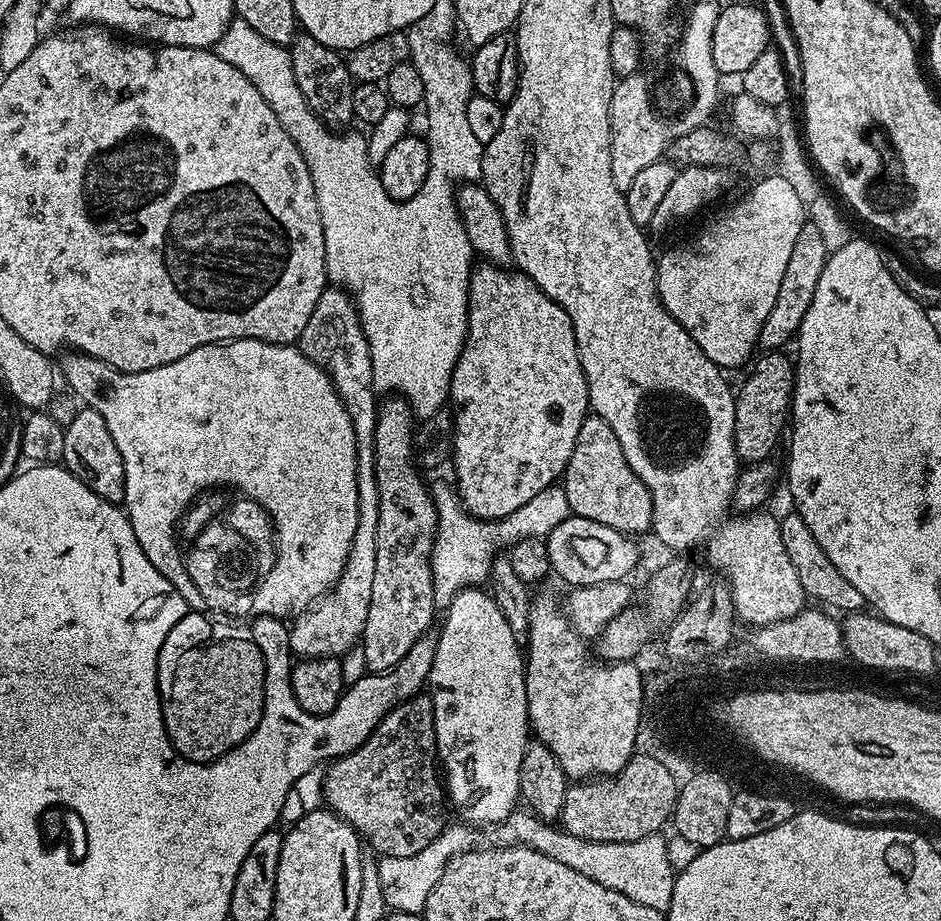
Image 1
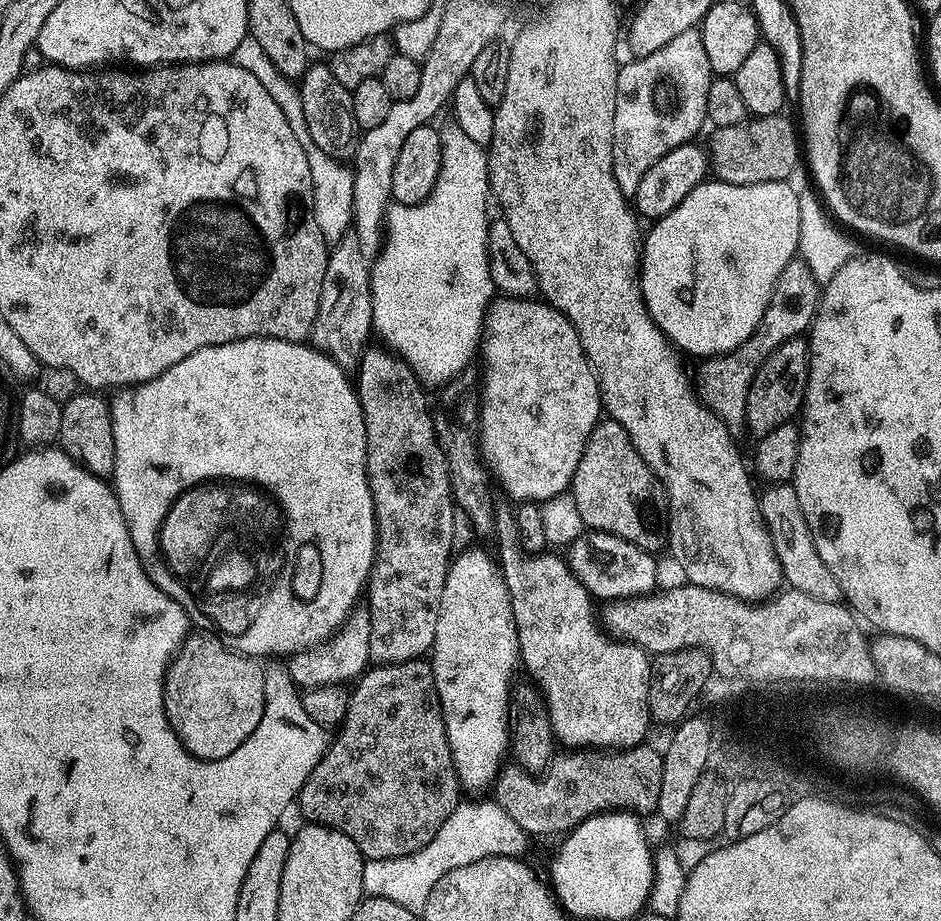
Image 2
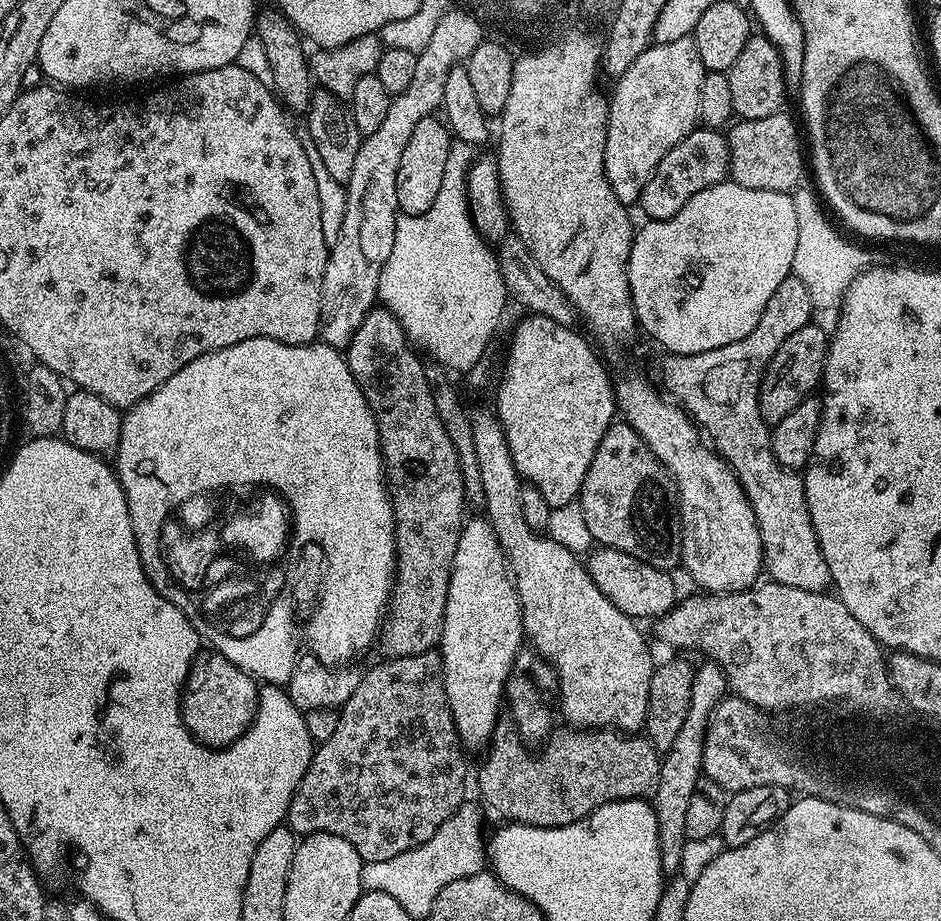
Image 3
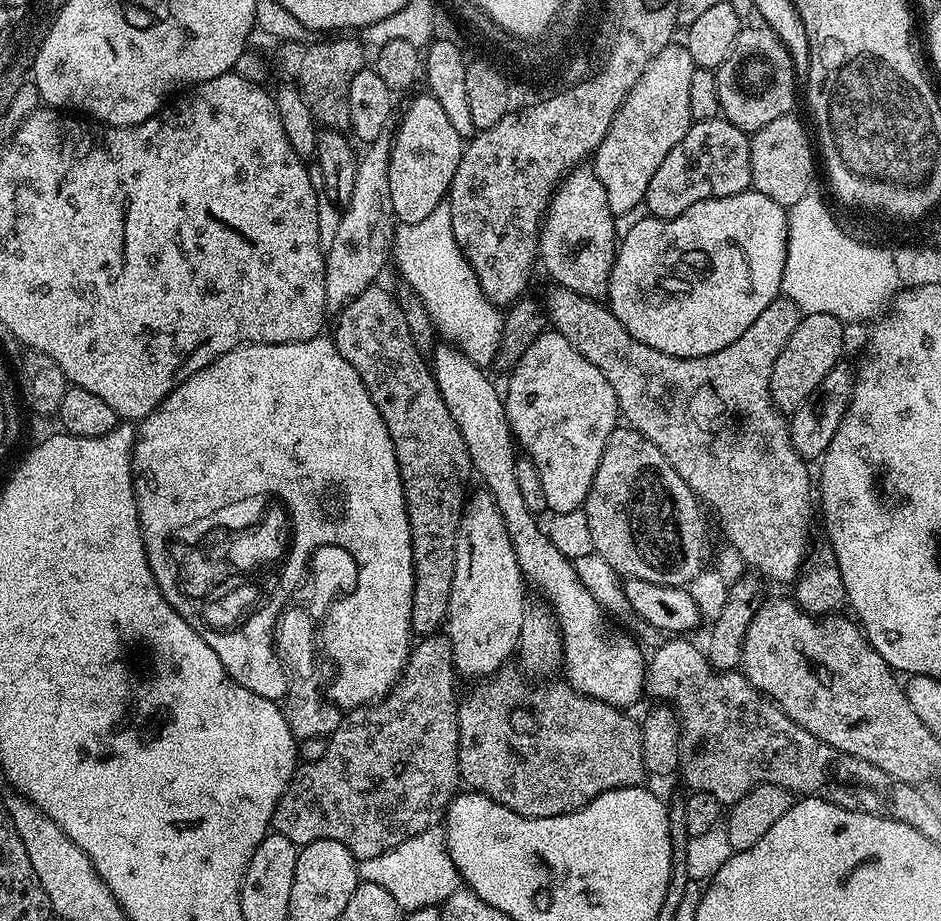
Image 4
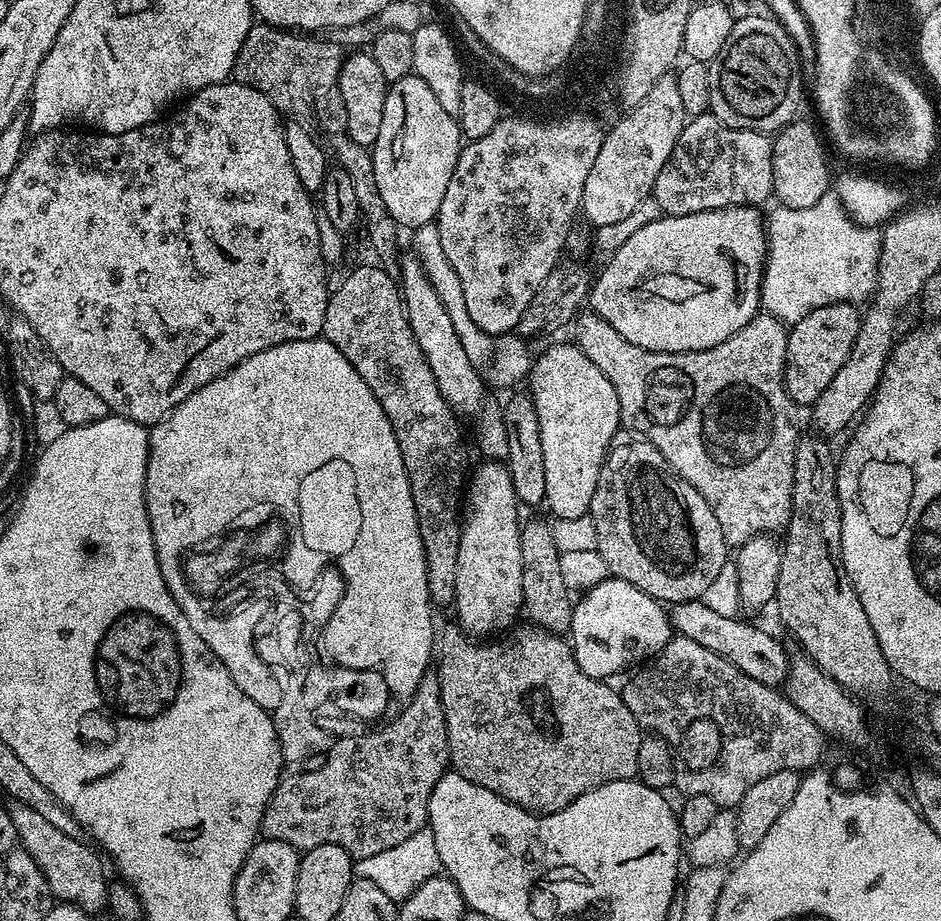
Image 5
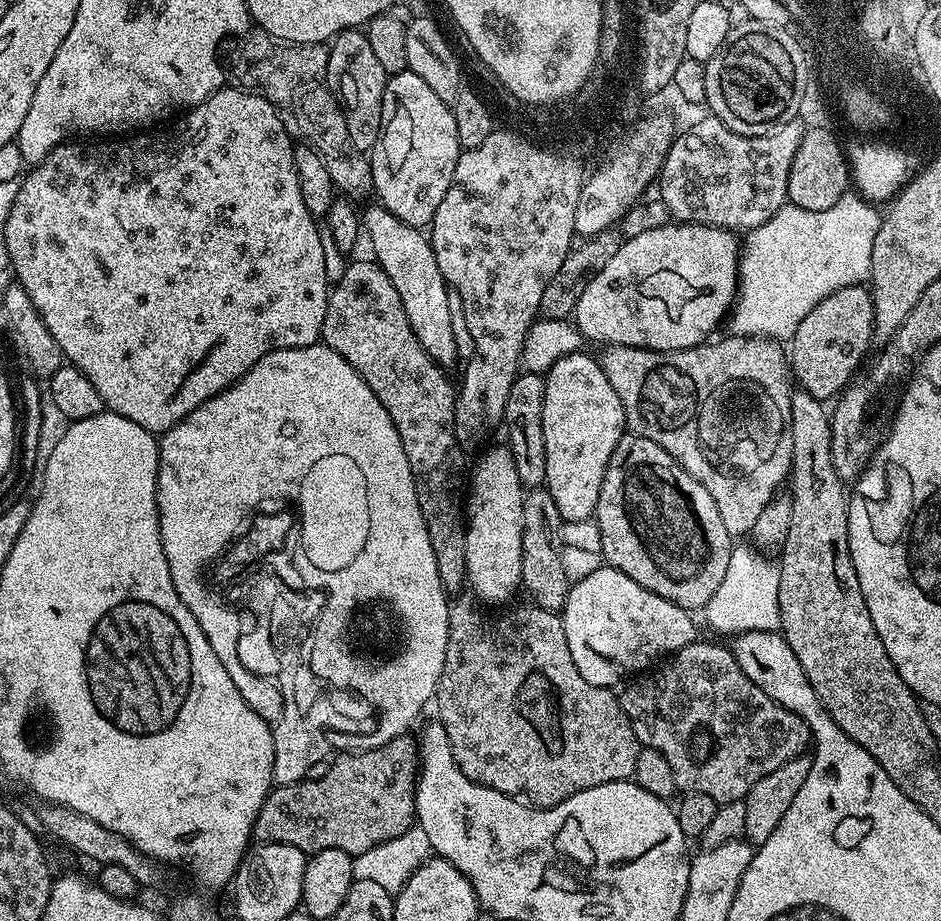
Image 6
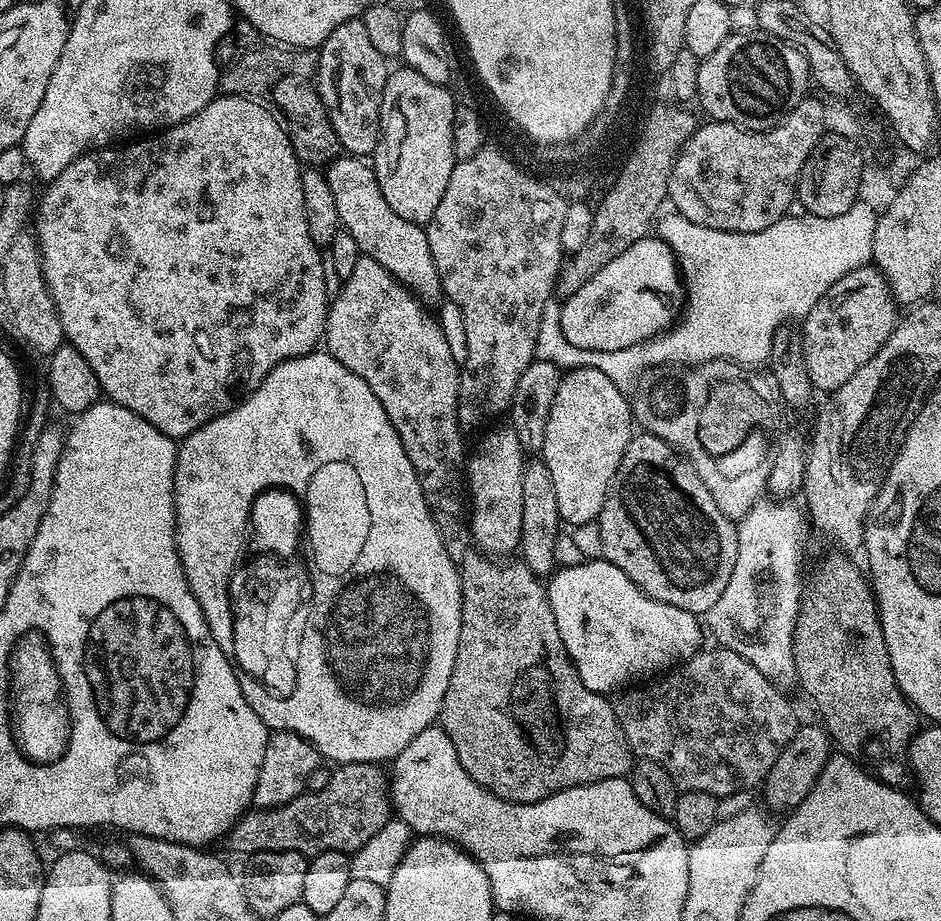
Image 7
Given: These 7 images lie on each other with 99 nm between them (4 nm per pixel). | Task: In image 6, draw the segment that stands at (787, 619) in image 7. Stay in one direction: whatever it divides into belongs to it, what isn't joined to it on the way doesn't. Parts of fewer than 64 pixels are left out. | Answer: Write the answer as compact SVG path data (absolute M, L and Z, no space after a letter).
M748 544L748 554L756 560L756 572L732 572L732 561L730 560L721 585L704 607L704 614L711 626L724 634L730 634L729 636L736 636L742 632L777 631L780 627L779 563L774 560L770 562L761 551L750 544Z

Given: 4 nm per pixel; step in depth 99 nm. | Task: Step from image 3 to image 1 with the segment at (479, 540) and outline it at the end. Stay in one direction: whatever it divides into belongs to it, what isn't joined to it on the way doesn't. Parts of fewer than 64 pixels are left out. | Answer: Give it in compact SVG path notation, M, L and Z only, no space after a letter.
M483 587L463 588L457 596L452 597L446 605L448 613L444 616L444 625L436 636L436 653L434 666L430 670L430 695L434 706L434 734L436 735L436 750L443 775L446 777L446 796L454 807L460 811L459 819L472 826L495 826L501 824L511 812L517 811L520 800L520 771L522 758L530 743L530 725L528 722L528 699L526 698L526 682L524 681L525 657L522 655L522 644L510 628L506 617L499 609L498 603Z

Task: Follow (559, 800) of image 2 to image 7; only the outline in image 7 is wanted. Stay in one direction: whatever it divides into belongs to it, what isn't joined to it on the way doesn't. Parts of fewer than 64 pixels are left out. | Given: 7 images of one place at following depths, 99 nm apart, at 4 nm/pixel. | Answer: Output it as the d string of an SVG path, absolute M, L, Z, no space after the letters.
M469 550L458 561L462 586L462 630L458 638L458 658L454 658L450 686L446 686L446 698L442 698L438 717L439 727L443 728L450 742L454 742L454 750L458 750L458 762L462 762L466 774L470 774L474 782L481 784L485 792L493 792L498 798L509 800L512 804L533 804L567 788L627 777L631 773L634 757L622 734L613 701L605 693L590 690L590 686L582 682L562 642L562 634L558 634L558 622L554 622L554 610L550 610L548 589L542 583L541 577L534 575L522 562L508 563L512 562L501 562L479 550Z

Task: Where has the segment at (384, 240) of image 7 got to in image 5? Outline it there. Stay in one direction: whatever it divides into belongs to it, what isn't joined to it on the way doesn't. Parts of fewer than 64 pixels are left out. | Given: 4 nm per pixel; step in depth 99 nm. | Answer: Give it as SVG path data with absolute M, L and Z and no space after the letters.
M415 254L399 257L398 283L410 330L434 374L434 382L438 382L438 390L442 390L442 398L446 398L453 412L461 417L476 416L476 444L480 447L481 457L503 461L507 457L508 447L501 409L488 408L488 400L484 397L485 377L473 366L470 358L466 358L466 349L458 339L458 330L454 328L454 322L450 319L442 298L438 298L438 290L434 290Z

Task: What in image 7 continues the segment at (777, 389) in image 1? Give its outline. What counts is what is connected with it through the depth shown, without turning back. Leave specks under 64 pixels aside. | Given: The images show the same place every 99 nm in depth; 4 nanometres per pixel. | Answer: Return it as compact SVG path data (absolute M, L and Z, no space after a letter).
M871 263L864 264L861 268L850 270L840 278L818 299L812 309L802 320L802 335L804 338L804 353L806 354L806 374L810 374L810 382L817 393L831 394L846 386L878 350L890 338L898 323L898 305L892 297L892 287L880 273L880 269Z

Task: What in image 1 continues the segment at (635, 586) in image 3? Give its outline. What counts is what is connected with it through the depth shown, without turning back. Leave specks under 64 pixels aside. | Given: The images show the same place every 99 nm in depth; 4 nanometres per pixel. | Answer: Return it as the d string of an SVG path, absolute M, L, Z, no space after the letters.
M568 516L566 522L554 526L546 537L550 550L552 572L560 575L568 586L598 586L598 582L627 581L628 575L636 568L640 556L625 533L614 530L610 526L602 526L602 522L590 522L590 518Z

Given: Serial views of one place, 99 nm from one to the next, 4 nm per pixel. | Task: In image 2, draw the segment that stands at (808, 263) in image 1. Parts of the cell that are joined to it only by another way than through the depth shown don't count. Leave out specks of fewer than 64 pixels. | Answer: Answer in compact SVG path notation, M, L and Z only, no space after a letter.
M794 258L786 262L786 270L778 274L778 282L774 282L774 294L770 294L770 302L766 306L766 314L762 314L762 322L733 352L724 356L714 356L707 361L708 364L698 376L698 388L702 393L704 402L729 426L744 424L744 411L746 398L750 390L750 382L754 382L754 374L782 346L782 342L803 337L812 326L816 317L816 308L820 304L822 284L816 273L807 265L806 260Z

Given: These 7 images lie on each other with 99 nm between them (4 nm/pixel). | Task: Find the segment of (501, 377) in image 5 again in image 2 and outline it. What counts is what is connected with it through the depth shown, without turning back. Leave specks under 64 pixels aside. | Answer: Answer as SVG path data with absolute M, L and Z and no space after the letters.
M448 122L445 128L439 129L442 142L442 166L438 170L438 182L434 182L434 190L422 202L417 204L389 203L386 209L386 231L382 236L380 253L372 263L372 327L375 335L381 336L383 347L387 351L405 360L414 370L414 374L425 386L439 384L445 386L461 375L465 368L469 367L478 356L478 349L484 331L484 315L488 313L488 306L494 299L494 289L490 278L490 266L488 265L488 216L487 200L490 200L488 186L488 153L485 145L474 142L462 131L462 126L454 122Z

